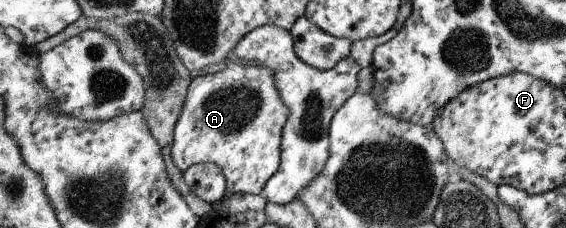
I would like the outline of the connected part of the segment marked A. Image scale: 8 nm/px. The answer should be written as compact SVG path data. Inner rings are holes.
M261 65L250 67L251 77L233 79L233 73L223 71L193 78L172 145L173 159L182 168L203 162L220 166L227 178L227 198L233 193L263 195L265 185L280 168L283 129L291 115L280 97L276 71Z

